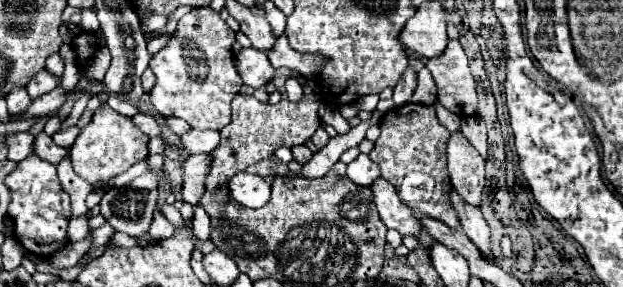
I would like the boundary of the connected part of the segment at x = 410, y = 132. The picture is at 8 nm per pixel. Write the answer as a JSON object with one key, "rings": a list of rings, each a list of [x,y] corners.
{"rings":[[[407,103],[405,107],[395,107],[389,113],[383,115],[381,119],[381,135],[375,141],[375,149],[369,153],[369,157],[381,167],[383,177],[395,185],[401,201],[411,207],[413,211],[419,211],[423,215],[429,215],[433,219],[443,221],[447,227],[457,229],[459,217],[451,205],[451,183],[449,183],[449,175],[447,175],[447,141],[451,137],[451,133],[437,121],[435,115],[435,107],[433,105],[421,105],[421,103]]]}

